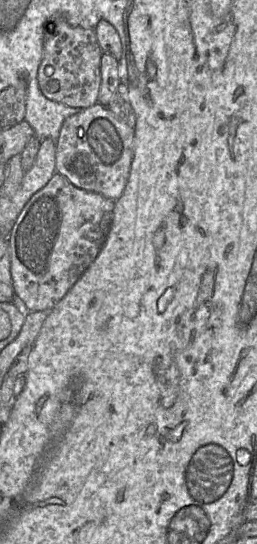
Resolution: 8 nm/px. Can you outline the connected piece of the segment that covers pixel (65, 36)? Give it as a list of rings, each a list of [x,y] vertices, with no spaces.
[[[51,16],[49,21],[55,23],[48,24],[44,32],[43,55],[37,75],[41,92],[46,98],[71,107],[93,106],[98,103],[103,54],[95,30],[71,26],[62,16]]]

